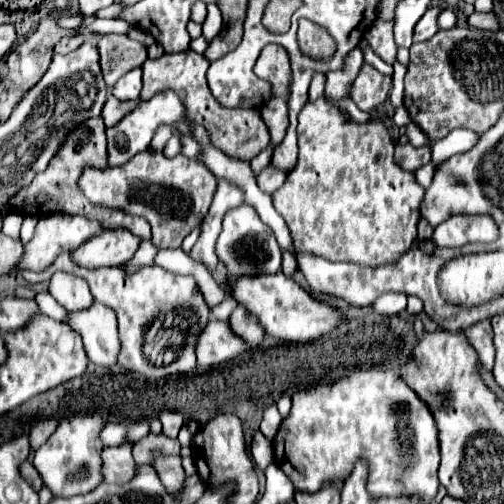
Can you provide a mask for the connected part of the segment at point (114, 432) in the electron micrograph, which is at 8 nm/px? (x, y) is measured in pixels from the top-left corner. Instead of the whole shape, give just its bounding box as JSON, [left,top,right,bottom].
[101,423,126,446]

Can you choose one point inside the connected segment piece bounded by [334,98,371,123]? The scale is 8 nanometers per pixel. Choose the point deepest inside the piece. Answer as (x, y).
(347, 104)

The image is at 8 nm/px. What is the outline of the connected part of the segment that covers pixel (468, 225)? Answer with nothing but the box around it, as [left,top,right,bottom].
[433,215,498,247]

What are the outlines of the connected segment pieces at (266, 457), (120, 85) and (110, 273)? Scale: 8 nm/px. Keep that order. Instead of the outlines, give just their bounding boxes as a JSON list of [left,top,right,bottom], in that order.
[[249,431,274,471],[113,69,141,99],[21,253,209,379]]

